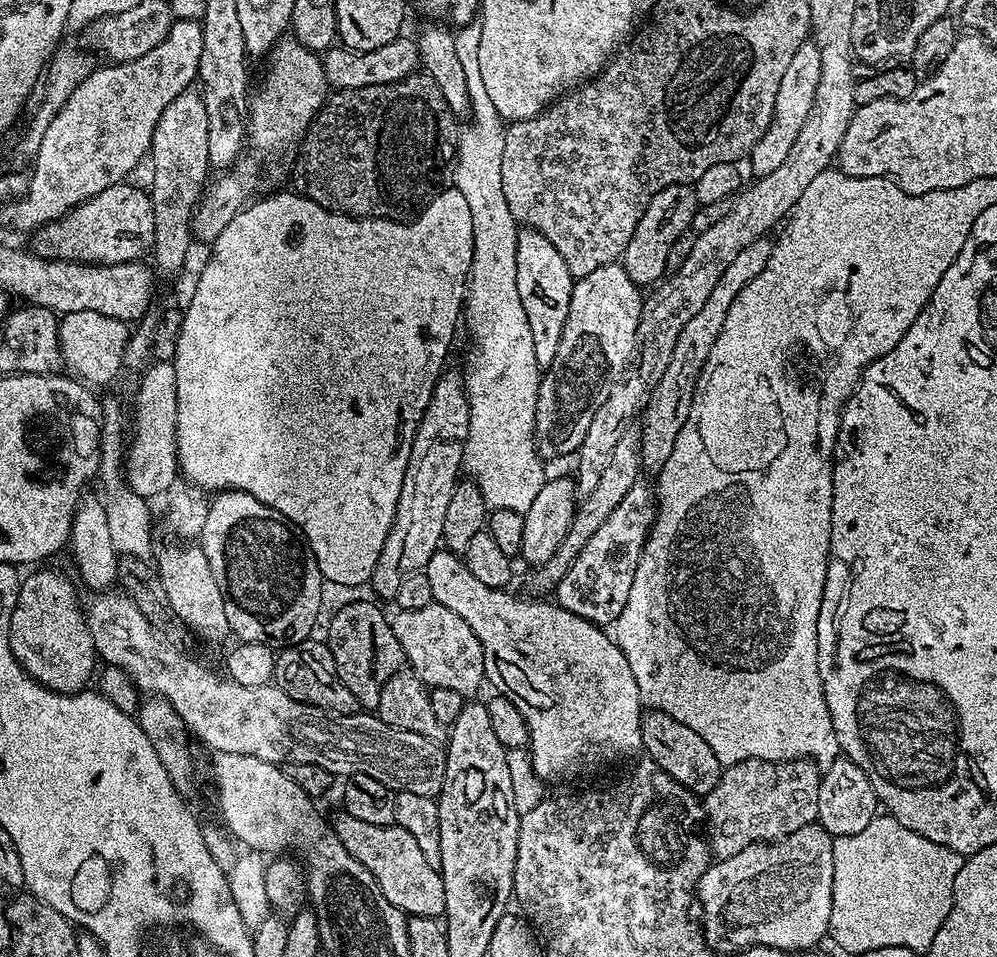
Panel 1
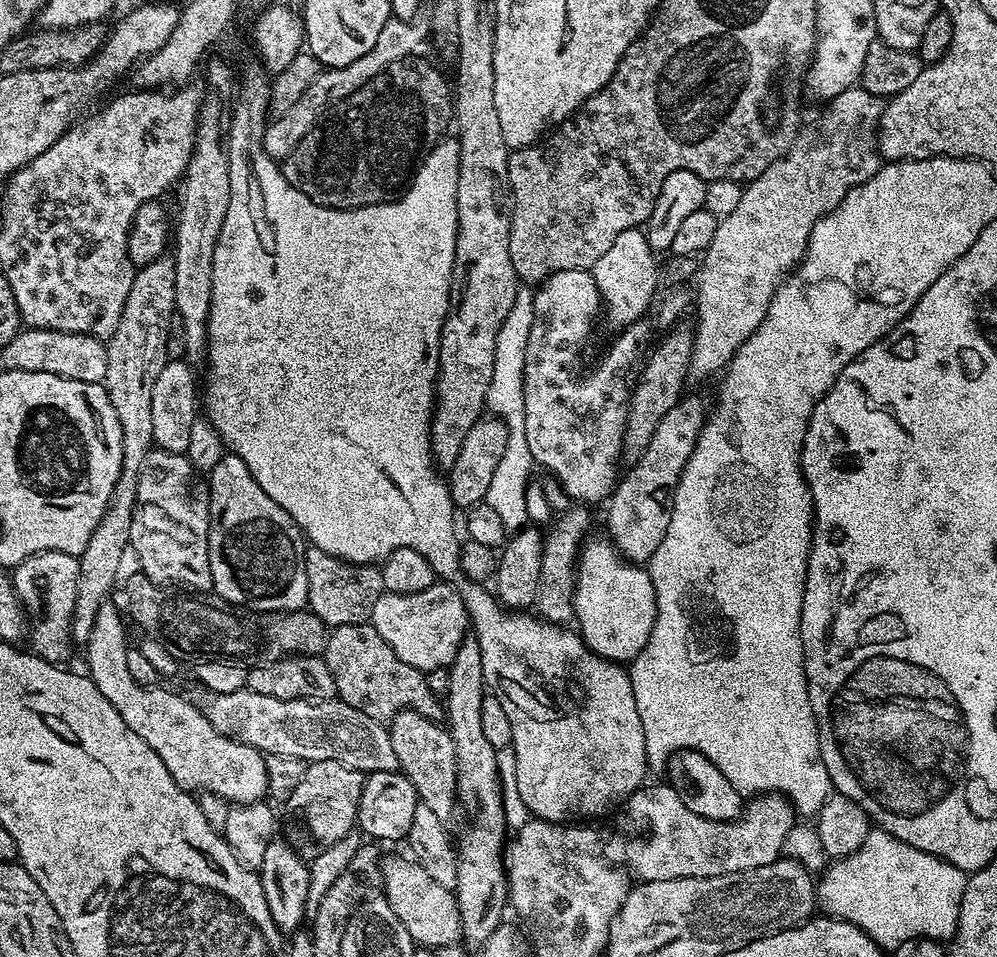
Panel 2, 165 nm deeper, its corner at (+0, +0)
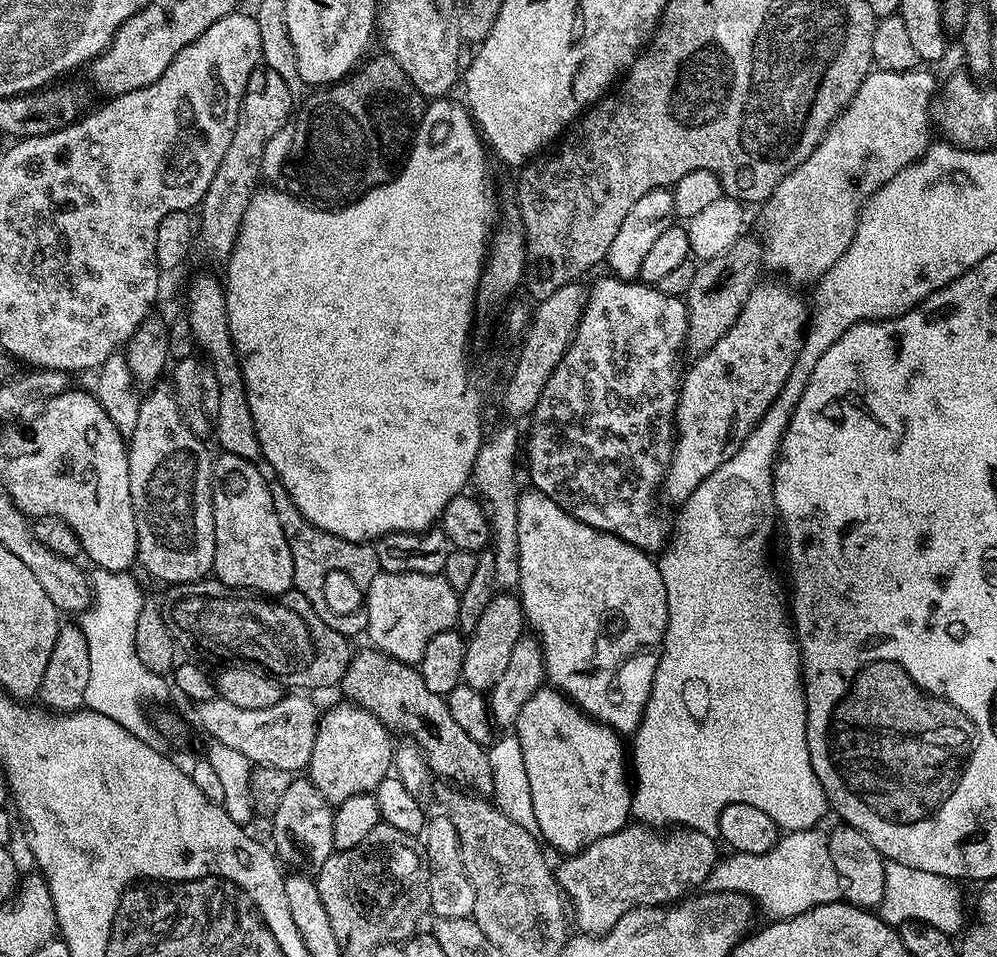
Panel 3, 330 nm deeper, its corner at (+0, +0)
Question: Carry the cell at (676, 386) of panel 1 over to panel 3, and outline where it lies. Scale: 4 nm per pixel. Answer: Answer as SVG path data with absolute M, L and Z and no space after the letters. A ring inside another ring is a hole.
M917 66L906 70L905 72L881 72L873 70L869 72L866 79L862 82L862 86L854 94L854 98L844 108L844 111L836 117L836 120L826 130L826 134L822 138L822 142L818 142L818 146L810 154L810 158L806 158L806 162L802 162L790 174L786 174L786 178L782 178L782 182L778 182L778 186L774 190L774 194L769 200L764 201L760 220L764 223L764 228L768 231L768 244L764 248L763 263L768 264L772 268L781 268L787 279L793 285L801 286L807 280L811 282L819 281L824 273L830 270L830 266L834 266L834 262L838 262L838 258L842 258L842 254L846 254L846 250L850 246L850 242L856 233L856 221L860 218L860 213L864 210L864 203L877 192L882 185L890 182L890 178L894 178L894 174L898 174L898 170L902 170L906 166L910 166L916 160L920 159L930 147L930 139L928 135L934 132L934 121L930 115L930 105L937 99L938 96L938 80L931 76L928 72L923 72L923 67Z

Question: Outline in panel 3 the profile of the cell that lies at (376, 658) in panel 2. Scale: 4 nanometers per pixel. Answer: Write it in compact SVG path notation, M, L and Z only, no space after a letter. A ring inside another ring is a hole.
M371 646L365 648L365 652L357 651L353 655L346 670L342 681L342 689L348 695L345 697L359 708L374 713L389 730L409 732L433 773L438 772L453 780L456 783L453 785L463 786L473 793L491 793L494 774L492 760L488 757L489 749L462 731L462 726L458 726L450 714L447 699L428 689L426 682L422 682L422 674L413 665L393 660Z

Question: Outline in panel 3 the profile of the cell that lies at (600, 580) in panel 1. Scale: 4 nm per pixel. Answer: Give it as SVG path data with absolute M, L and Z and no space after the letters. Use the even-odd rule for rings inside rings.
M765 279L757 283L746 298L734 326L710 346L710 350L699 353L692 364L692 369L685 371L680 383L680 398L676 403L676 430L672 446L672 464L662 485L662 496L673 500L676 506L683 505L688 495L695 490L718 466L725 464L742 446L742 442L751 434L756 423L763 418L772 405L784 383L790 378L790 370L796 364L796 356L804 342L806 321L810 308L799 296L795 287L787 283L779 284L776 280Z

